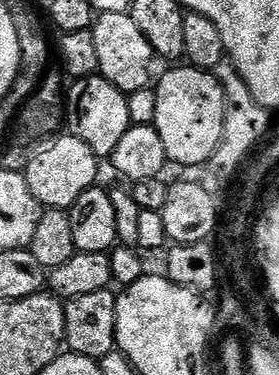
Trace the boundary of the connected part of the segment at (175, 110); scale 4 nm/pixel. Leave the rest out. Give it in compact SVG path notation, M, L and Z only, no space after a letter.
M176 65L173 71L168 71L155 84L154 90L158 97L155 129L158 137L162 137L162 146L168 154L168 161L186 166L202 166L211 160L219 147L223 135L224 91L219 80L211 71L201 71L191 65Z

